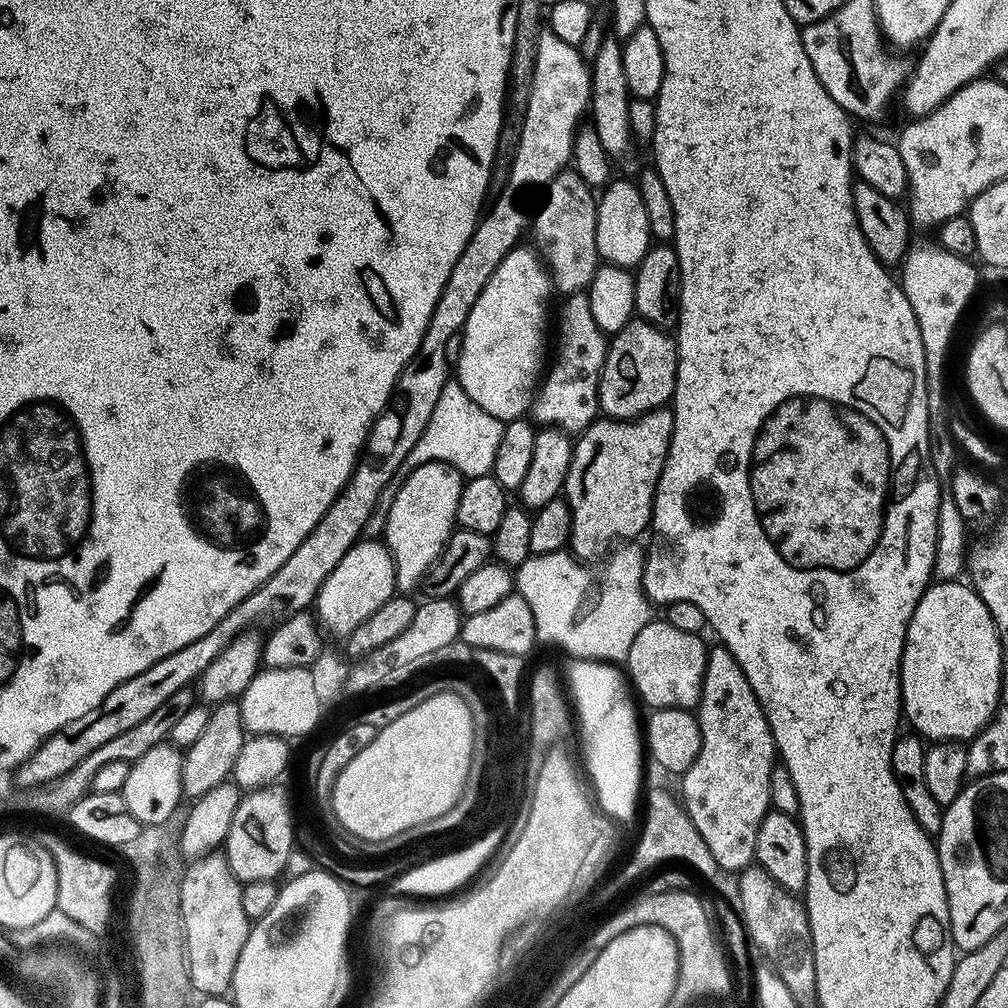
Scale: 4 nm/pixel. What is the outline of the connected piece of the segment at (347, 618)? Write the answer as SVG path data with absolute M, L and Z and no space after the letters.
M364 538L351 548L346 558L338 562L338 566L334 566L330 578L322 582L316 596L314 615L329 637L332 635L347 638L388 599L397 595L397 592L396 567L388 553L388 547L379 539Z

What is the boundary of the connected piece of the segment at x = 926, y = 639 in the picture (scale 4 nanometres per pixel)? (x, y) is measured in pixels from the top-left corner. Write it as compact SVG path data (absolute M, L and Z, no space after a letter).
M933 582L924 589L922 598L916 603L914 614L908 620L908 629L904 639L904 653L900 663L900 703L902 705L902 716L909 724L911 731L915 735L928 742L968 742L973 736L977 736L985 726L987 726L996 708L1000 704L1000 675L1006 666L1005 653L1000 651L1000 631L996 628L994 618L990 610L986 610L986 602L978 595L975 588L967 583L961 582Z

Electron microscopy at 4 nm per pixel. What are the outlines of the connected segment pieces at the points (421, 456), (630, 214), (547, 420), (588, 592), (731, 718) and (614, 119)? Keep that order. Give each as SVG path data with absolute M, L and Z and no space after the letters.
M450 382L442 386L442 394L434 405L434 414L430 414L430 422L426 422L426 430L422 430L422 438L414 442L414 450L406 454L403 466L405 473L413 472L423 464L448 464L461 477L473 480L491 473L494 460L498 458L498 444L502 442L504 424L494 418L492 412L482 410L466 390L458 382Z
M613 179L599 193L596 206L596 241L603 263L632 270L648 253L653 238L650 218L646 218L646 202L642 202L639 187L631 179L619 179Z
M573 292L560 308L560 325L555 325L556 357L552 369L547 369L542 383L532 401L530 416L537 425L560 428L569 434L579 434L597 419L598 382L610 343L609 337L594 322L590 314L588 297L584 292Z
M632 542L625 543L608 553L599 562L581 562L571 551L551 552L531 555L514 572L514 588L530 606L534 614L536 638L541 645L557 644L569 657L588 660L624 662L628 651L638 638L638 630L653 619L654 608L649 596L644 592L645 553L636 549Z
M715 647L708 648L708 665L704 671L698 705L702 746L696 761L682 773L682 805L702 838L708 843L718 866L725 873L739 874L753 863L758 828L764 815L772 808L771 772L778 764L778 753L764 707L758 702L746 674L742 674L742 666L738 666L734 654L730 654L728 648Z
M608 34L602 42L602 47L590 62L592 70L592 103L590 105L590 122L601 139L602 148L606 150L609 159L623 171L627 177L635 177L642 168L636 158L636 139L632 134L629 106L632 99L629 82L626 81L622 65L623 45L612 34Z

